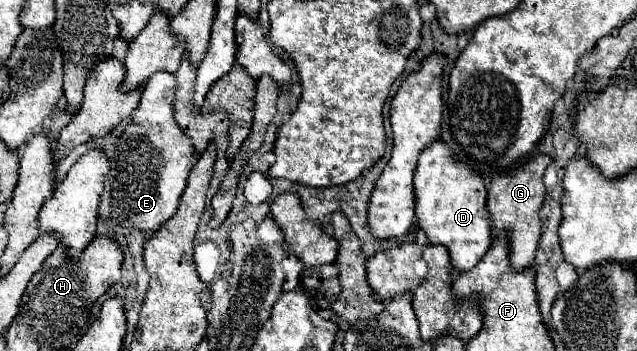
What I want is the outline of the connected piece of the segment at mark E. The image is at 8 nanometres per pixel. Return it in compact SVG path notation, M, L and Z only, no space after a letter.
M155 73L149 77L131 123L115 141L117 161L111 177L111 219L125 229L141 231L145 237L153 235L173 217L189 171L197 161L191 139L173 121L173 97L175 75Z

